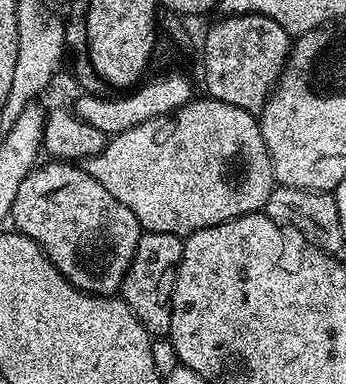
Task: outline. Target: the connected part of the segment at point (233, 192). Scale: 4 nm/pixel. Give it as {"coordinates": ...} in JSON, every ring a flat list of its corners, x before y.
{"coordinates":[[195,98,193,101,184,104,180,110,173,111,171,115,161,115,152,121,144,121,124,133,113,136,107,142,104,150,96,153,96,157,81,160,82,170,87,171,92,177,96,177,96,181,100,181,100,185,104,185,104,189,108,189,108,193,112,193,112,197,116,197,116,201,120,201,120,205,128,205,128,209,132,209,132,213,136,217,136,221,142,226,143,232,172,233,173,235,185,237,196,233,200,229,208,229,220,225,224,221,232,221,241,215,252,215,261,212,265,208,268,197,274,192,276,184,274,182,272,161,262,136,262,124,256,118,255,112,245,111,236,105,228,105,219,99,201,98]]}

